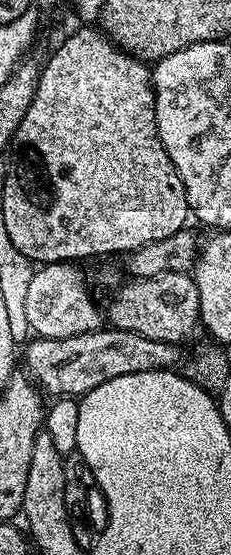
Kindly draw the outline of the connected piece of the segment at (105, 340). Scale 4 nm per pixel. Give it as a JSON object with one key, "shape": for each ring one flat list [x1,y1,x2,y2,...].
{"shape":[[99,327,93,332,76,334,63,340,34,338,25,345,29,379,43,393,54,398,81,398,104,382,141,372,160,372,175,367,179,349,168,342,158,342,132,334,123,328]]}

